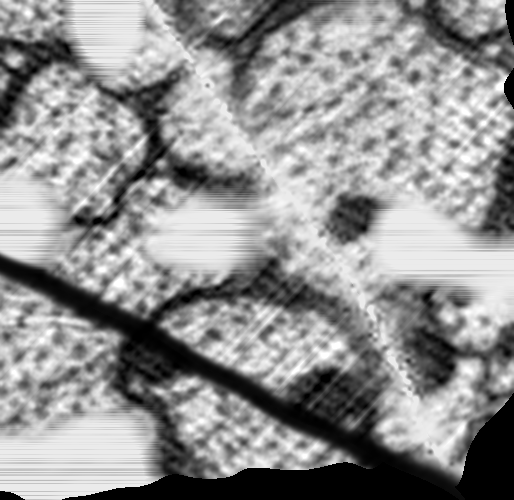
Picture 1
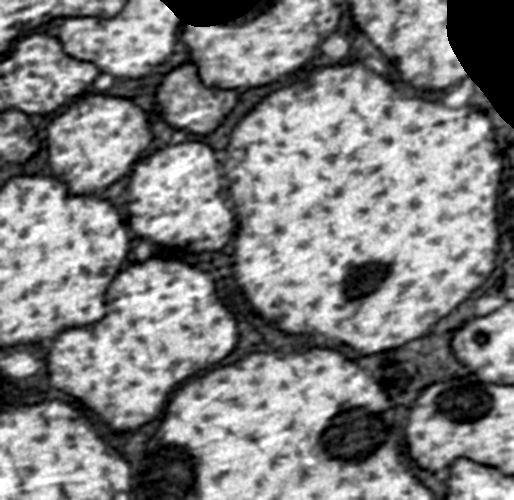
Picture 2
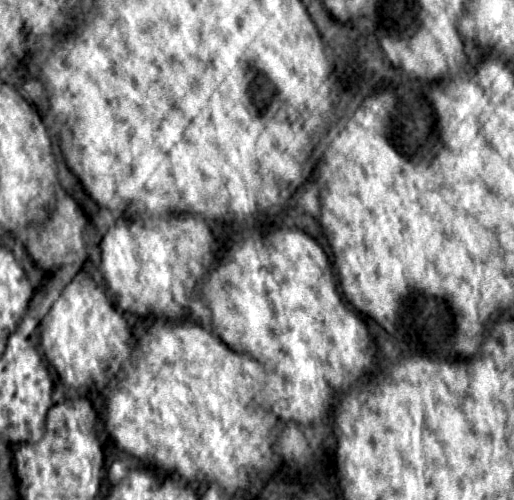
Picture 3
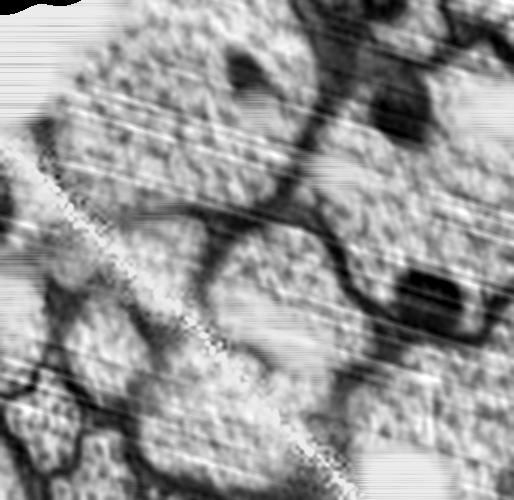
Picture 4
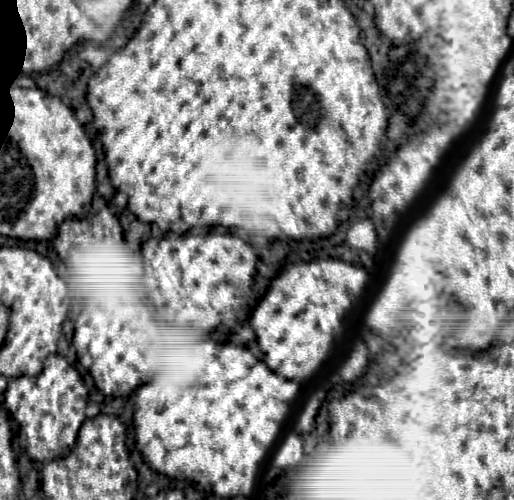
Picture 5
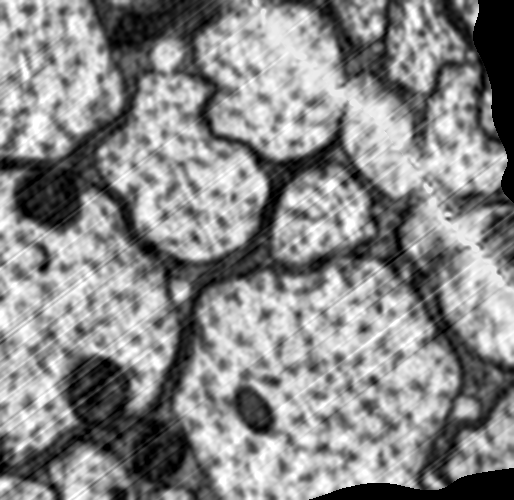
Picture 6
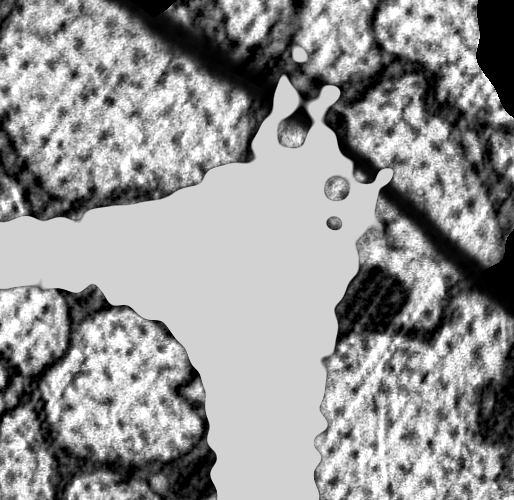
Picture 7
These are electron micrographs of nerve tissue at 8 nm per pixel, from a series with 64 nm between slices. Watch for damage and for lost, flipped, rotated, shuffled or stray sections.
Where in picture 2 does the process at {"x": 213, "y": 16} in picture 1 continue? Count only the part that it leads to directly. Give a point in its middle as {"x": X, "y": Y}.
{"x": 186, "y": 104}

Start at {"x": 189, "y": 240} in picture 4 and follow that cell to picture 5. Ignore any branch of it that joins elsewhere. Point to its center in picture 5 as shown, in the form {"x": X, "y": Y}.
{"x": 192, "y": 280}

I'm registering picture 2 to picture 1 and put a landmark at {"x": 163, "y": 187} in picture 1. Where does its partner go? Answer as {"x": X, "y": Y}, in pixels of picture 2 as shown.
{"x": 146, "y": 277}

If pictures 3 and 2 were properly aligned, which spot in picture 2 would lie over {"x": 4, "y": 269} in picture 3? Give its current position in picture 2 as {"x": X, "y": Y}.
{"x": 156, "y": 46}

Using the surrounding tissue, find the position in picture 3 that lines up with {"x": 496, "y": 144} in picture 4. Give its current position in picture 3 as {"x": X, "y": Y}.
{"x": 499, "y": 162}

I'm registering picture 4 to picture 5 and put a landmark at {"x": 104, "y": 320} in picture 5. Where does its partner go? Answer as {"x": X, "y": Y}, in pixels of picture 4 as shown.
{"x": 86, "y": 326}

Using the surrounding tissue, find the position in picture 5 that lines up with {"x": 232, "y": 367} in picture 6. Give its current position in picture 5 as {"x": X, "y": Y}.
{"x": 311, "y": 142}

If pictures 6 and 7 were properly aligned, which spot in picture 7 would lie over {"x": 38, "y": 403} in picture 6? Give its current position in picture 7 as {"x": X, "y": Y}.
{"x": 386, "y": 136}

